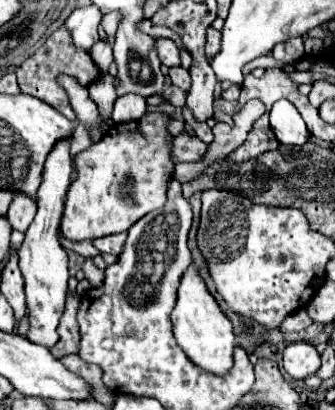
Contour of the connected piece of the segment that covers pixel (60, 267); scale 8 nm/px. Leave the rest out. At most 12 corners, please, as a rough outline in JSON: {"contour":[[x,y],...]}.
{"contour":[[71,142],[45,158],[37,214],[19,248],[27,340],[51,348],[65,310],[61,214]]}

